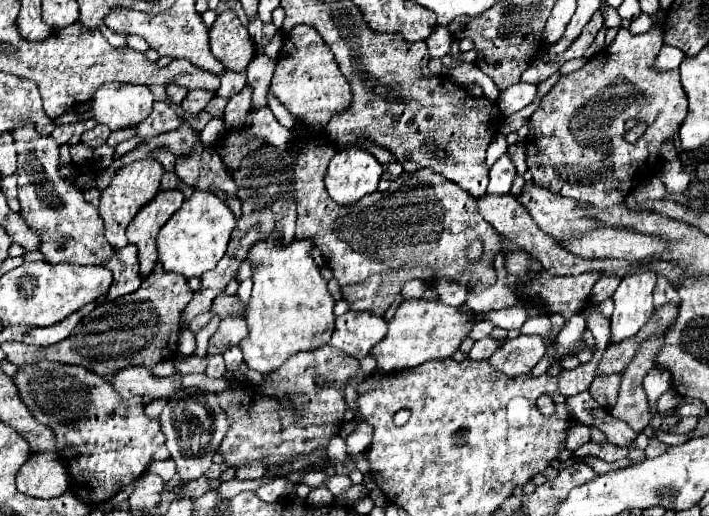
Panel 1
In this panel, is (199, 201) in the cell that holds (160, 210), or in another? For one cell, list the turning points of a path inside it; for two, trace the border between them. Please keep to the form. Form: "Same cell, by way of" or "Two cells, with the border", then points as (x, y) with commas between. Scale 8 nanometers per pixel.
Two cells, with the border (158, 262), (156, 240), (159, 231), (173, 216), (173, 213), (179, 211), (184, 200)

